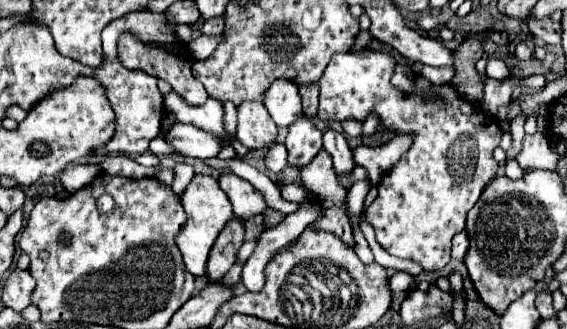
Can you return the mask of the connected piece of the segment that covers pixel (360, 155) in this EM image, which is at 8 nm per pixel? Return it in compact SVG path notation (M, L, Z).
M400 134L380 148L358 146L352 150L352 154L354 154L354 160L368 170L372 182L378 184L380 178L398 162L398 158L408 150L410 144L412 144L412 136Z

